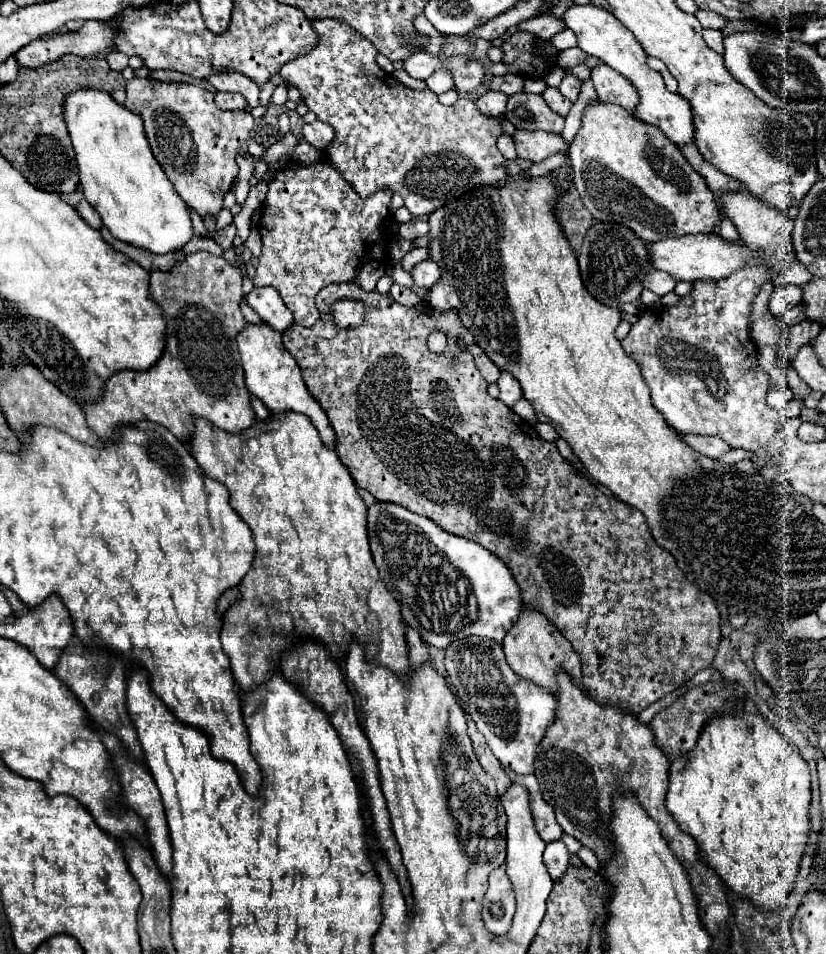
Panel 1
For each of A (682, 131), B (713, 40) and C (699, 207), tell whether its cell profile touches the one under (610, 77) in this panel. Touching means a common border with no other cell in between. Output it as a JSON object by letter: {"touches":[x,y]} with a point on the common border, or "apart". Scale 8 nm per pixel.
{"A":{"touches":[627,80]},"B":"apart","C":{"touches":[619,106]}}

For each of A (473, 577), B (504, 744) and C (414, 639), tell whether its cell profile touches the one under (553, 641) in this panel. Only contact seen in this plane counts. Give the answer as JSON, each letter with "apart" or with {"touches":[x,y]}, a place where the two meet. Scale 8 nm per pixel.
{"A":{"touches":[513,625]},"B":{"touches":[520,676]},"C":"apart"}

